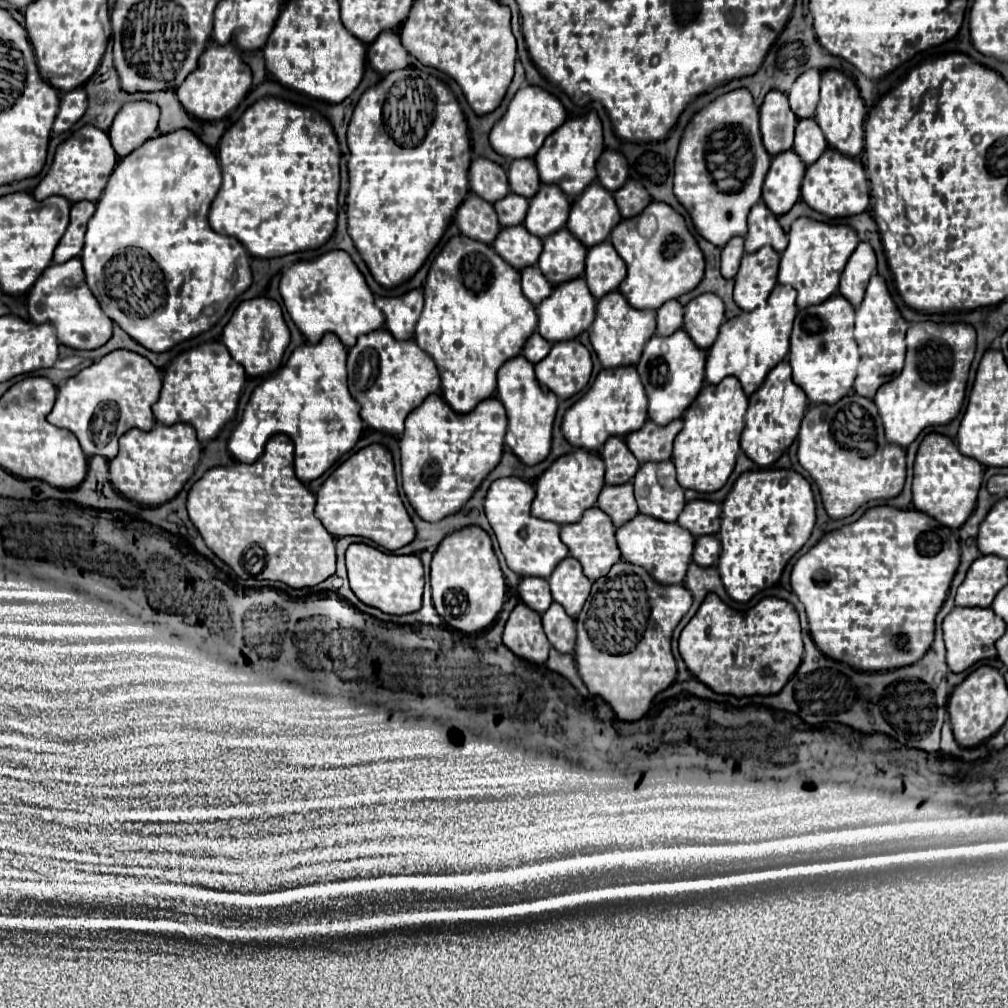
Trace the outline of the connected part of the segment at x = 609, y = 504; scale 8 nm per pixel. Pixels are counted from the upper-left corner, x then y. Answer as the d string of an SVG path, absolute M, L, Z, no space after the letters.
M621 484L621 486L603 486L597 506L611 516L613 524L619 528L631 518L635 518L637 512L637 502L633 496L633 484Z

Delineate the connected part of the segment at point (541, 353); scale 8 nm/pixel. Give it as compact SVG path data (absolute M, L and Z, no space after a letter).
M533 332L533 336L527 340L527 344L523 348L523 356L529 362L537 364L537 362L541 362L549 354L549 350L551 350L551 342L547 342L545 338L541 338L539 332Z

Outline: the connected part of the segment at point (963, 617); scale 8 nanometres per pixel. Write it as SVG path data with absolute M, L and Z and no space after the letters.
M953 608L943 620L943 638L947 648L947 666L951 672L963 672L975 662L995 658L995 642L1005 634L1007 624L991 608Z

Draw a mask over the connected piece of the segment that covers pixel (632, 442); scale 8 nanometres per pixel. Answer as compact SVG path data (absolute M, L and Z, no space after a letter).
M647 420L643 428L639 428L637 432L631 432L625 438L625 442L629 444L629 450L637 456L641 464L661 462L671 458L673 440L681 432L681 428L683 428L683 420L673 420L667 426L659 426Z

